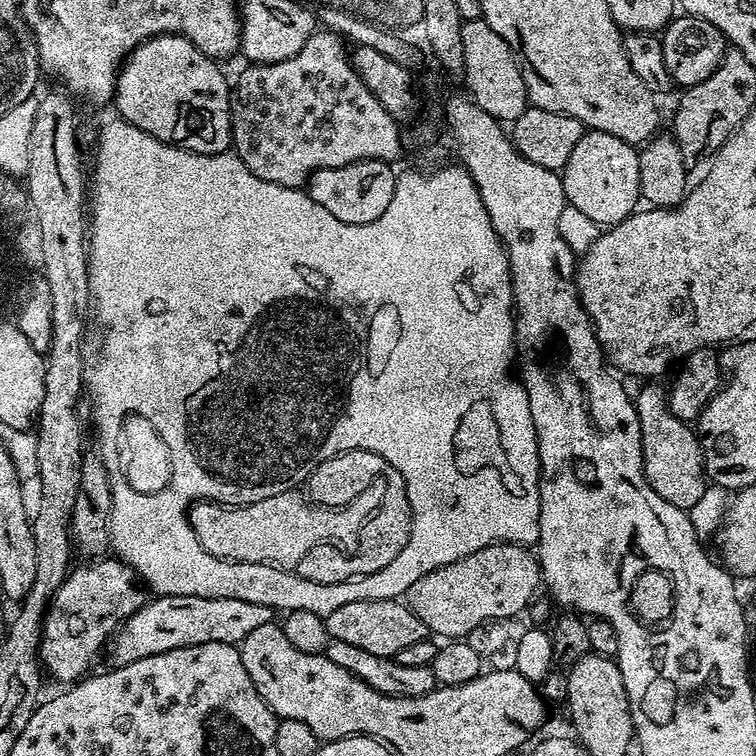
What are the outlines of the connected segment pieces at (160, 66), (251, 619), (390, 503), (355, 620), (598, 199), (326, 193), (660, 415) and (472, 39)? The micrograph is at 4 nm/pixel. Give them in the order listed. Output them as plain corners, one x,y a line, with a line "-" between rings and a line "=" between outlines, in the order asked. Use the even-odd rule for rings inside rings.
156,36
139,44
124,61
116,77
114,105
120,111
119,119
125,124
138,126
149,138
174,144
188,152
213,156
229,151
232,143
232,97
230,80
224,77
221,65
211,56
202,54
185,36
=
156,596
128,617
110,637
111,663
117,668
130,662
138,662
138,658
150,658
154,654
166,654
166,650
178,650
182,646
202,646
202,642
226,642
239,645
246,634
251,634
259,626
271,623
274,618
273,609
261,606
258,602
238,602
238,598
198,598
197,596
=
398,470
393,471
392,485
388,488
382,506
366,522
364,533
360,535
359,544
353,554
334,547
333,544
319,544
310,548
306,557
302,558
295,572
298,576
306,578
308,582
318,585
333,585
335,582
356,579
358,576
377,573
383,566
388,566
401,552
402,547
410,538
412,529
412,511
410,498
406,494
406,482
=
363,600
362,602
346,602
334,614
323,617
326,630
331,639
346,642
350,646
358,646
369,654
390,656
395,658
398,650
405,646
414,646
429,635
428,627
408,608
407,603
394,600
=
585,131
562,170
565,201
601,226
622,223
637,211
639,204
636,203
642,200
638,182
639,161
639,151
622,142
622,138
614,138
614,134
605,132
=
363,160
346,167
316,171
308,183
308,193
318,206
326,206
334,218
348,225
360,225
378,218
394,198
397,169
382,160
=
657,383
647,384
650,385
634,396
642,438
643,473
656,494
661,495
672,506
688,512
708,487
704,471
704,449
695,429
669,411
667,391
654,385
=
483,18
478,20
466,20
462,26
462,54
466,54
466,66
464,67
463,87
466,86
467,95
486,114
501,122
511,122
530,107
528,103
528,87
520,73
520,61
516,59
512,48
499,34
494,34
490,26

